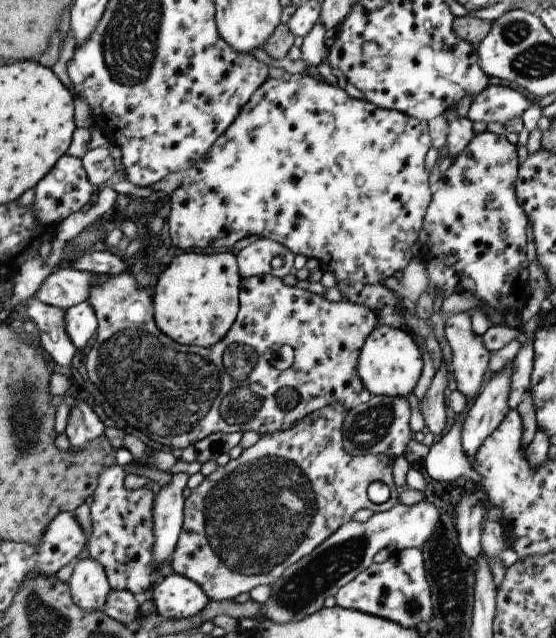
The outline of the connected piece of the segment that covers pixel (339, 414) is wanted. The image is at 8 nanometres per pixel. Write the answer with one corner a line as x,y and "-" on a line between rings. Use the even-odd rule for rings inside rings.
343,404
329,405
325,409
319,409
319,411
315,411
315,413
311,413
307,417
302,417
301,421
297,421
289,429
261,436
261,439
255,445
252,445
249,449
244,449
237,459
231,459
225,466
218,466
214,472
205,477
200,485
192,489
191,495
184,501
185,521
175,547
175,553
171,559
172,572
194,581
203,589
203,593
206,593
210,600
233,600
237,595
250,592
253,588
262,585
271,586
274,581
277,581
282,576
287,567
297,563
302,557
309,555
315,547
325,541
332,533
335,533
339,527
350,522
359,509
371,509
375,514
389,511
398,502
399,495
397,490
395,490
396,485
392,475
394,459
391,459
388,455
349,455
342,444
341,429
347,413
347,409
343,409
-
373,481
382,481
389,487
390,498
385,503
374,504
369,500
367,487

